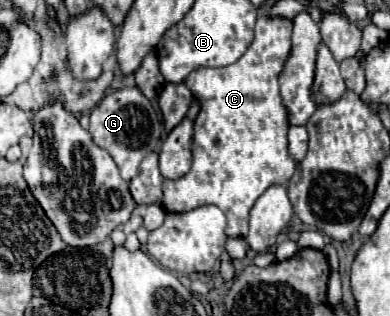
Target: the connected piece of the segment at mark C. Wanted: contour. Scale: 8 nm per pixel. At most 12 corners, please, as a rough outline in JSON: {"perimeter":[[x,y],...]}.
{"perimeter":[[261,16],[234,64],[193,70],[193,164],[163,208],[227,236],[297,168],[279,74],[293,22]]}

